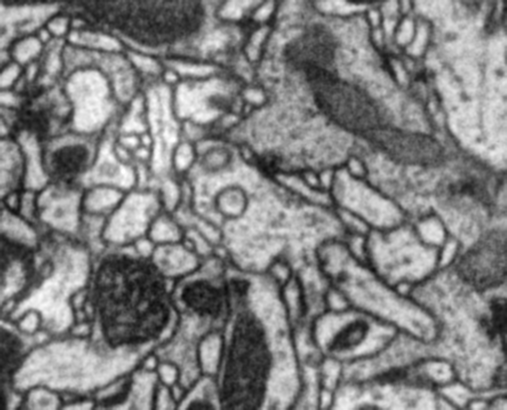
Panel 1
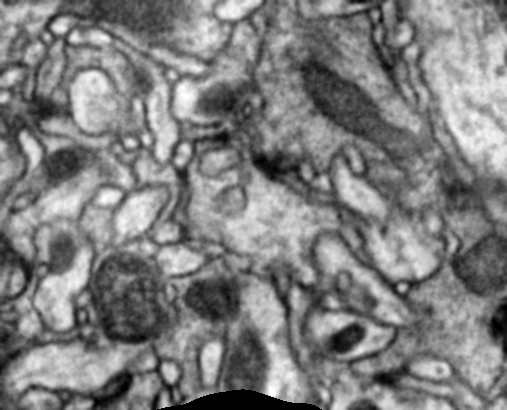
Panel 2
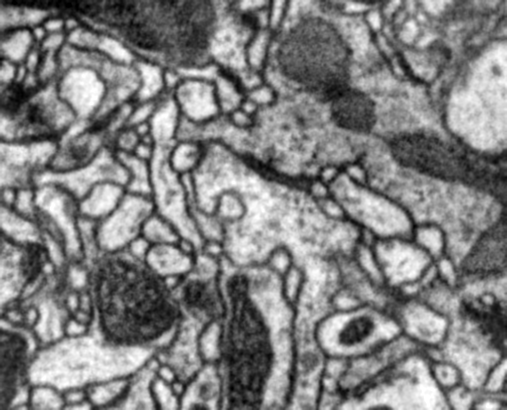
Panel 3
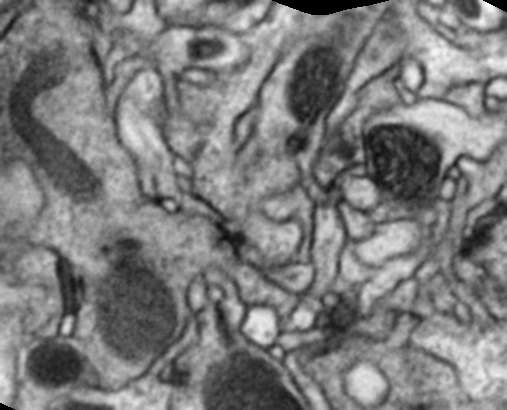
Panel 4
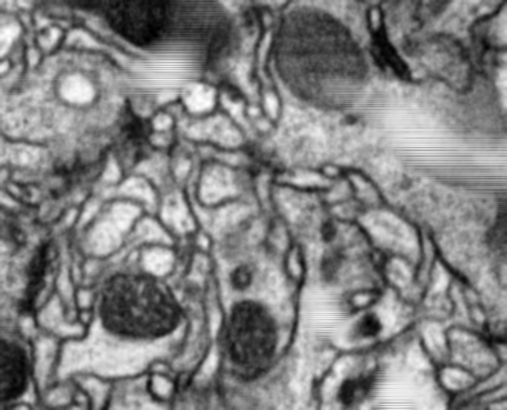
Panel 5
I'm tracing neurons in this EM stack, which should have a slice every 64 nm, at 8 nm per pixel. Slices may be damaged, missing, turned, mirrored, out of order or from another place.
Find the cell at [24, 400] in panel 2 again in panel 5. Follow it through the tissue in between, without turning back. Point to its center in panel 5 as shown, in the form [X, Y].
[61, 395]

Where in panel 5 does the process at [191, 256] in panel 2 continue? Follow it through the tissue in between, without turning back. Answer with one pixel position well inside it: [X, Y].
[156, 262]

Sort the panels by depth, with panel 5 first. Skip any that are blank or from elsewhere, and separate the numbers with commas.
5, 4, 3, 1, 2

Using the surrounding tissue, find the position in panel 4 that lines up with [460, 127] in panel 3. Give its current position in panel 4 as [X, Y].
[33, 192]

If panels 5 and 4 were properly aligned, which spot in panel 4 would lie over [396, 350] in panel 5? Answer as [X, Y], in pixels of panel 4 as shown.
[183, 14]

